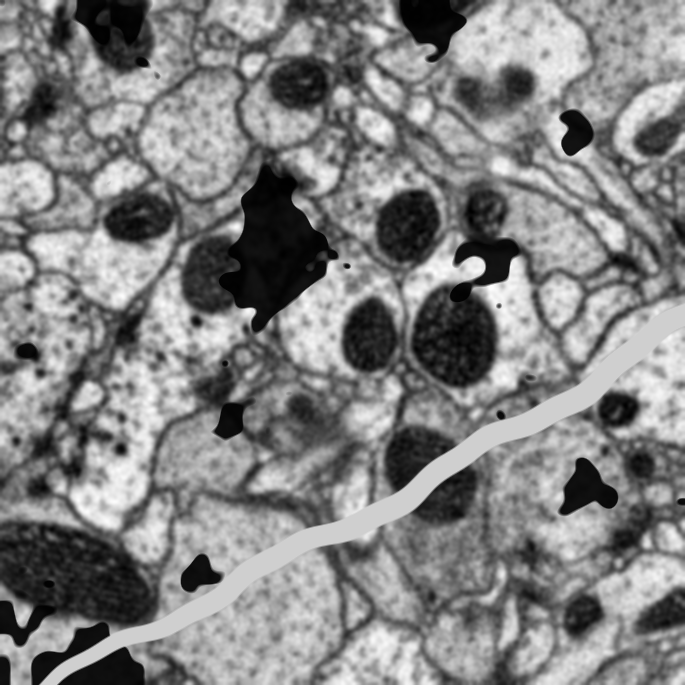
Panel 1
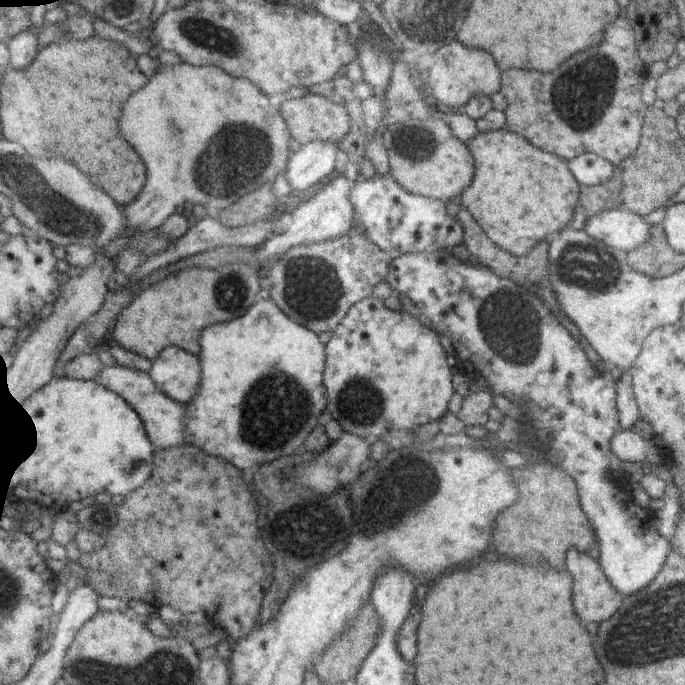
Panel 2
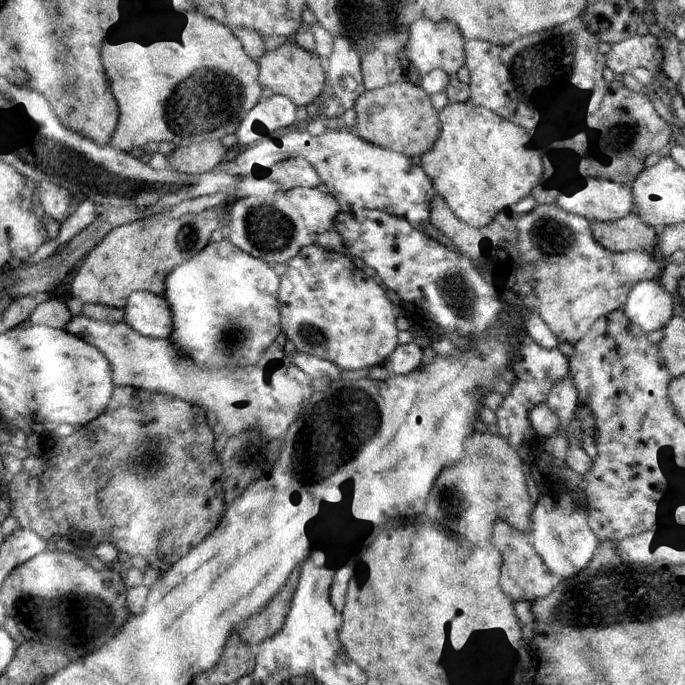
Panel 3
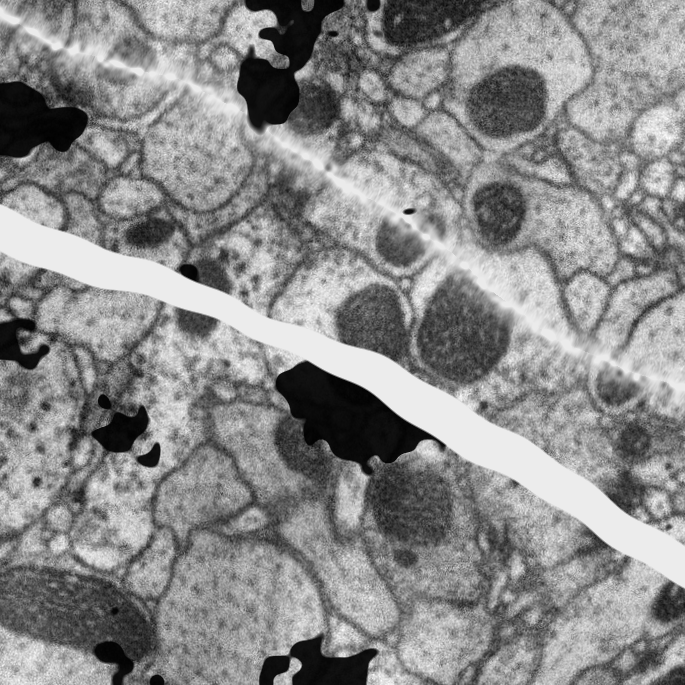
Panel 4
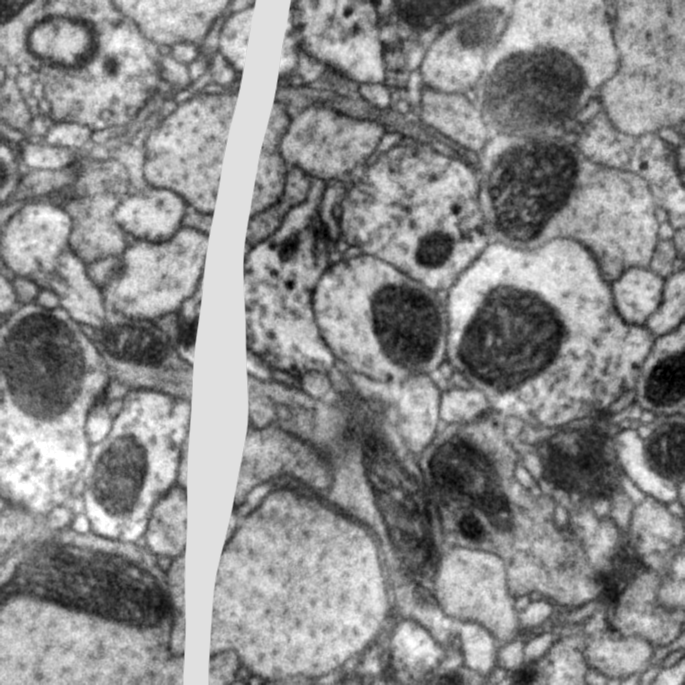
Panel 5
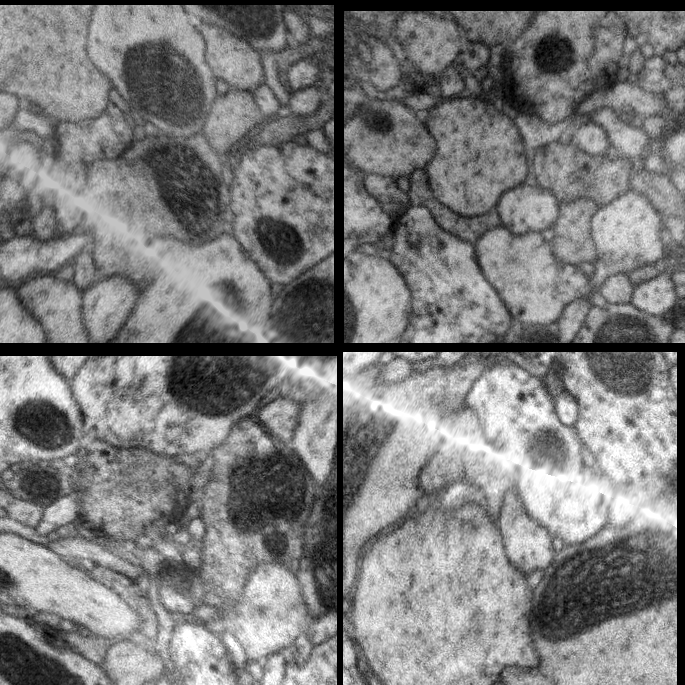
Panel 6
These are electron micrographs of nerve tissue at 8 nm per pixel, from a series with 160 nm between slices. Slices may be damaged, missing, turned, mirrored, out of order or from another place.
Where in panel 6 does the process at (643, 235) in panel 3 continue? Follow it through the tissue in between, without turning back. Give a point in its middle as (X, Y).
(572, 240)

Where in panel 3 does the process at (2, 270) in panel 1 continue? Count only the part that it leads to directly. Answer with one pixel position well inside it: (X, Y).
(649, 304)

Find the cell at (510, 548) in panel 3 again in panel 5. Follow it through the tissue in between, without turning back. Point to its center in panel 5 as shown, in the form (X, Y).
(171, 520)

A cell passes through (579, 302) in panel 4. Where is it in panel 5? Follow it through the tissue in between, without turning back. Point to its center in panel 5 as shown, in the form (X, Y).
(636, 292)

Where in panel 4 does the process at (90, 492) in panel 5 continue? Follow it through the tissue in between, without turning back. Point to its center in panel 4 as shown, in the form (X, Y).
(208, 330)

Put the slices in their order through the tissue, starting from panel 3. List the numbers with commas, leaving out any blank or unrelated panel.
3, 2, 1, 4, 6, 5

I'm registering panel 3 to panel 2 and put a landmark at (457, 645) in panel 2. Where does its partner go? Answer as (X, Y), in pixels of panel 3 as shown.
(381, 603)

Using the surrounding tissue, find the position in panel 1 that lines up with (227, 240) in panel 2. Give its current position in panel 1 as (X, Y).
(491, 173)

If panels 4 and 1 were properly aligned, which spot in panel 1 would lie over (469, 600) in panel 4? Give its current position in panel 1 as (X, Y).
(484, 586)

